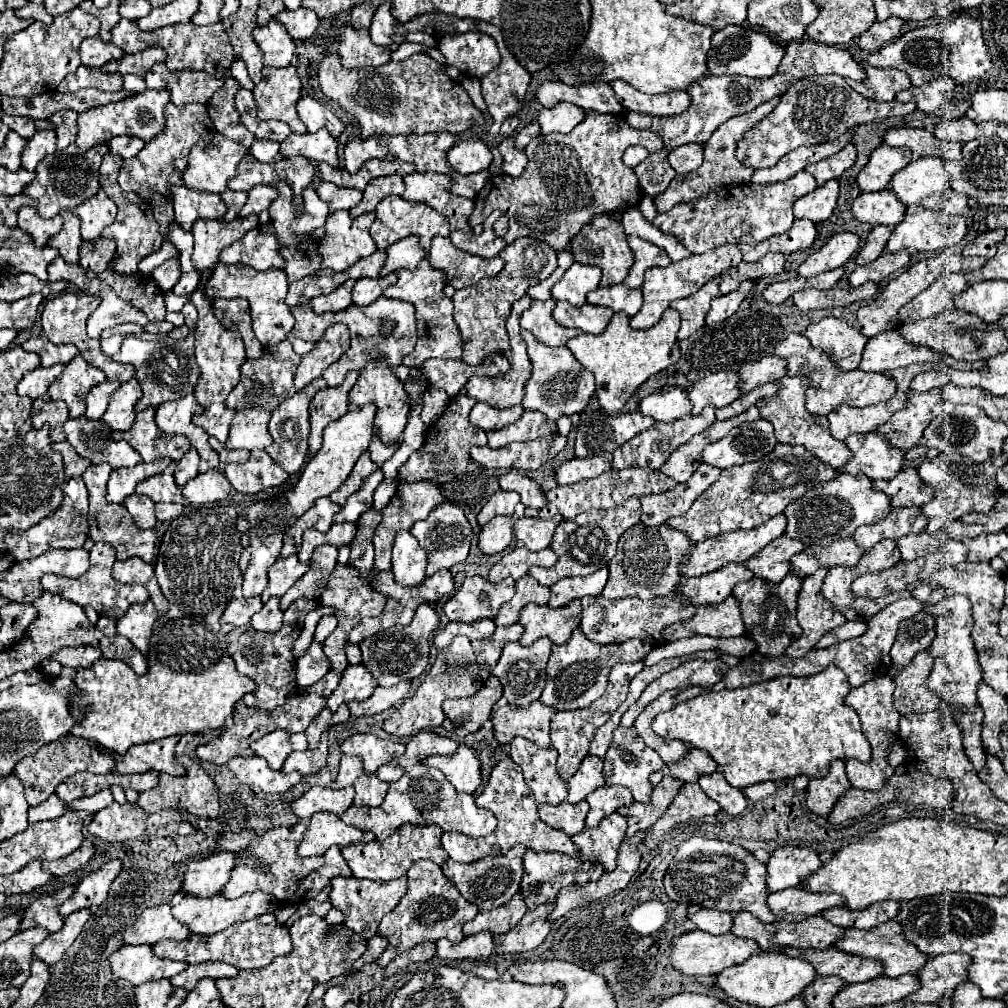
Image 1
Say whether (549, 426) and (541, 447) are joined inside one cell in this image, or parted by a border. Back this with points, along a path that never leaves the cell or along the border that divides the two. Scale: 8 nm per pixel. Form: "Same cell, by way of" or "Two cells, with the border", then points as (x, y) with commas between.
Two cells, with the border (487, 446), (491, 449), (500, 449), (505, 447), (505, 445), (509, 445), (509, 443), (527, 442), (540, 437), (552, 436), (558, 432)

